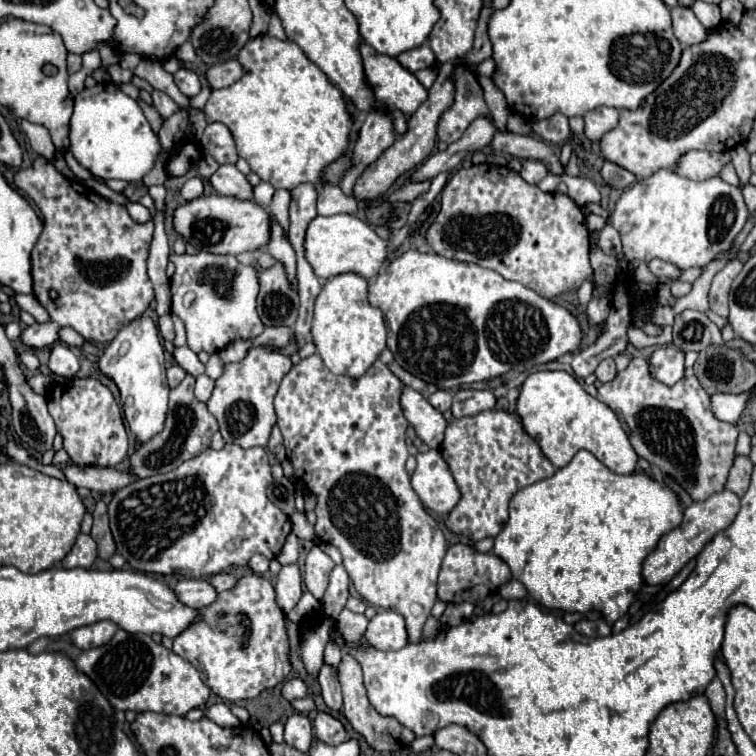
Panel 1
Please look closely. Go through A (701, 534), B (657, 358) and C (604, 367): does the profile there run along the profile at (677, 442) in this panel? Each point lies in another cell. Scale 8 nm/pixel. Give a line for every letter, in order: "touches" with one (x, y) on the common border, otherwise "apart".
A: touches (709, 496)
B: touches (659, 380)
C: touches (613, 378)

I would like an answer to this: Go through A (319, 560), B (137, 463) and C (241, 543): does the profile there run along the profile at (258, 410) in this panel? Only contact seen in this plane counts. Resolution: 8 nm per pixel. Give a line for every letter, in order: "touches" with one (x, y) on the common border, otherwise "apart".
A: apart
B: touches (213, 415)
C: touches (245, 448)

